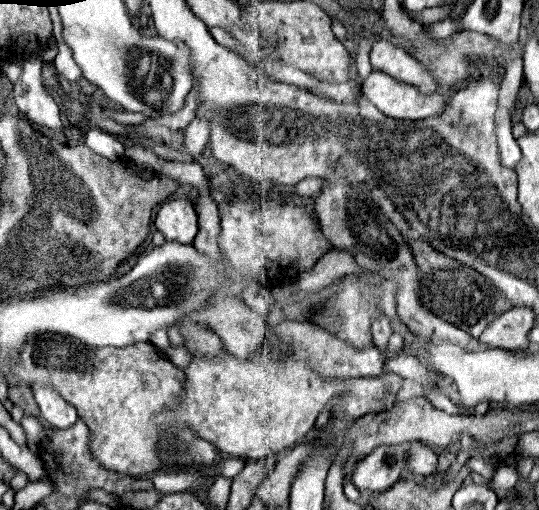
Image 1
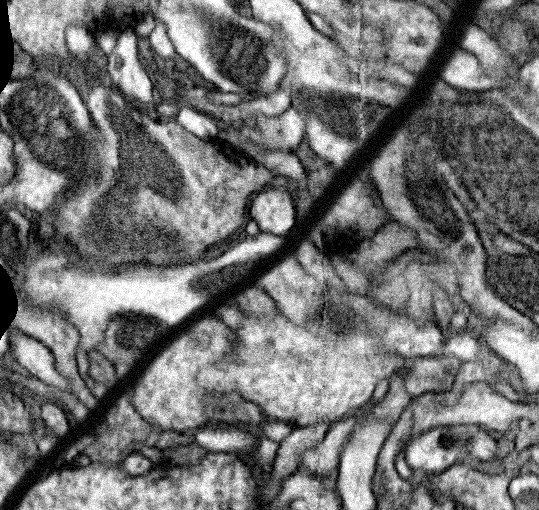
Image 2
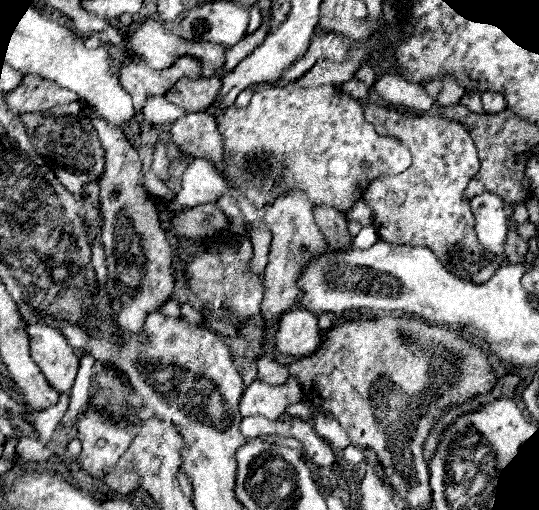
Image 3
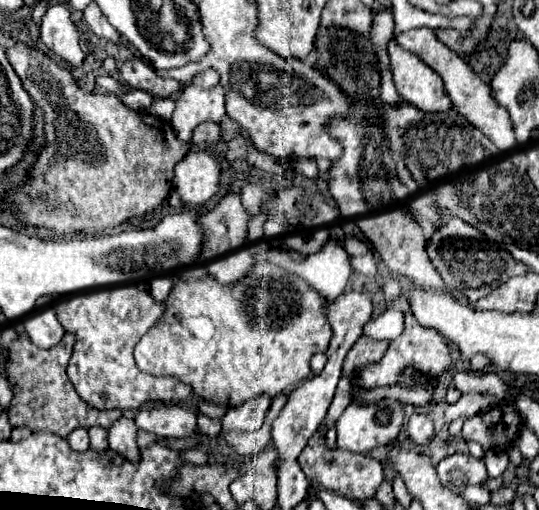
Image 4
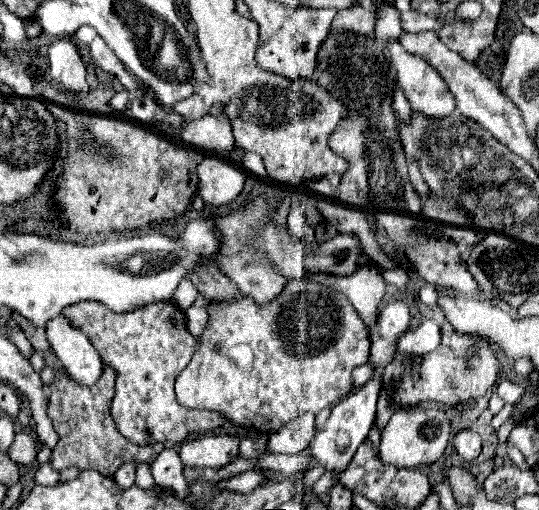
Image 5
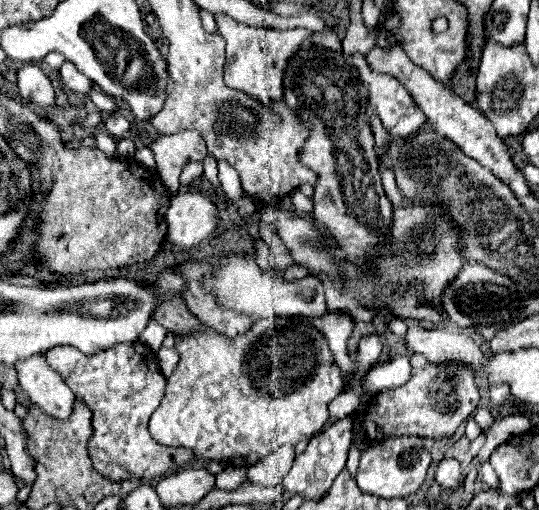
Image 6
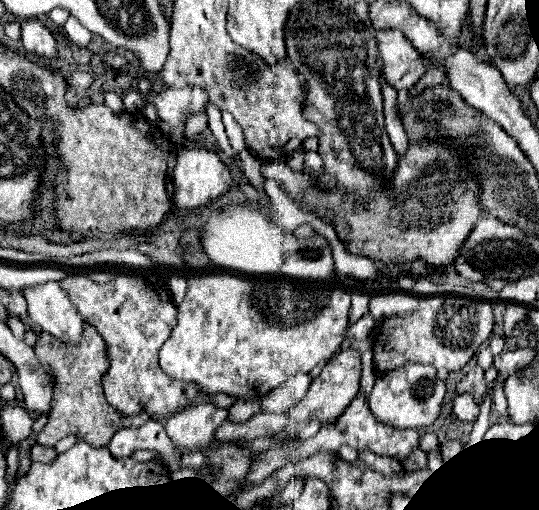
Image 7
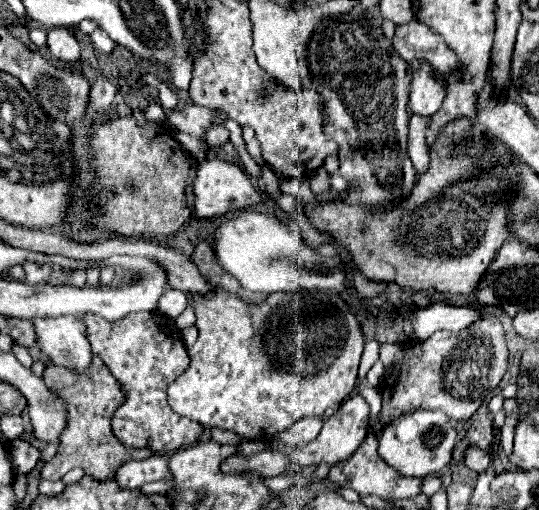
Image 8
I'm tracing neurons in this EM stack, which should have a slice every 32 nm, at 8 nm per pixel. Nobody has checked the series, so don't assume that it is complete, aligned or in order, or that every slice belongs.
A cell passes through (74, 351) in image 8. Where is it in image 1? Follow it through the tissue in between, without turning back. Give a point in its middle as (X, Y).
(55, 411)

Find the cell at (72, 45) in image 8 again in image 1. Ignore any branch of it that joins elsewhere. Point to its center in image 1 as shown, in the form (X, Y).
(33, 101)

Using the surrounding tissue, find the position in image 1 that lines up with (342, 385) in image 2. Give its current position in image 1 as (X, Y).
(287, 413)

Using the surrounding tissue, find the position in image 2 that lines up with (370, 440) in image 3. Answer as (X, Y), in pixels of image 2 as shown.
(159, 129)

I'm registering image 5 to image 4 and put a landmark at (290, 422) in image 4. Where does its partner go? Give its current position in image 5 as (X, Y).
(334, 441)

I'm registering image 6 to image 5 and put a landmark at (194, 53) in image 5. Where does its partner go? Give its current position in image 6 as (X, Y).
(166, 69)

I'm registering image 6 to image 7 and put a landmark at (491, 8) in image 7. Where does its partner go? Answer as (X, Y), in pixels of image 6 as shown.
(486, 64)

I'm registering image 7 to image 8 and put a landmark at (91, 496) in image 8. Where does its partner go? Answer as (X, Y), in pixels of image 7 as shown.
(86, 464)

